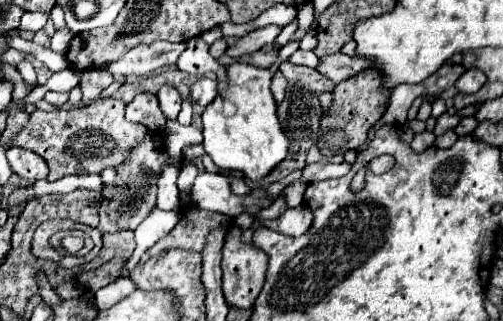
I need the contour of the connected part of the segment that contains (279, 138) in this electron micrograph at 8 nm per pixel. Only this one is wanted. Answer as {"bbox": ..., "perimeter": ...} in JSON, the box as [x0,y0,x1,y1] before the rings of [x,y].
{"bbox":[202,41,299,181],"perimeter":[[[289,41],[279,50],[279,57],[269,68],[252,67],[246,63],[232,63],[226,85],[220,85],[220,93],[202,115],[204,125],[204,151],[212,157],[218,169],[240,171],[244,179],[260,181],[288,155],[288,137],[282,133],[276,115],[276,101],[270,93],[270,79],[282,62],[299,49],[299,41]]]}

